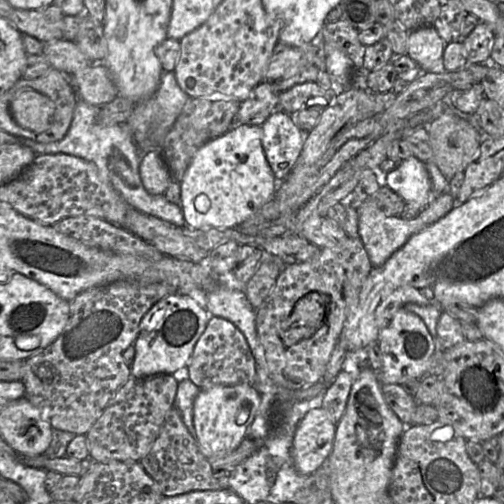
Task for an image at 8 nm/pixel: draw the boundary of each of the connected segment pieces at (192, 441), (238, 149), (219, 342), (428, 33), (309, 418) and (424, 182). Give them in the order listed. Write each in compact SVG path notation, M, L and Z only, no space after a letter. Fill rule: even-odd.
M173 406L166 414L161 431L149 452L139 461L156 482L163 496L171 497L190 491L221 490L229 488L233 470L258 449L258 444L246 437L240 446L220 459L207 459L200 451L196 438L185 426L180 412Z
M235 124L204 144L195 153L179 183L184 226L187 228L231 229L249 220L272 200L278 189L278 180L264 154L261 126ZM200 194L210 200L206 212L199 212L195 208L194 200Z
M213 316L197 340L186 368L186 378L201 389L215 385L255 384L256 365L242 332L230 321Z
M423 26L410 31L407 54L420 66L422 72L431 72L441 68L445 46L433 26Z
M322 407L305 412L296 427L291 456L298 472L311 475L332 451L337 422Z
M411 156L401 161L392 171L381 175L382 184L397 193L405 202L416 203L423 209L435 196L425 164Z

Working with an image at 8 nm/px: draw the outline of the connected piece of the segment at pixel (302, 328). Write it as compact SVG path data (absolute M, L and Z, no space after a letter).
M310 292L296 302L291 314L284 318L288 329L310 334L320 325L326 311L328 297Z

